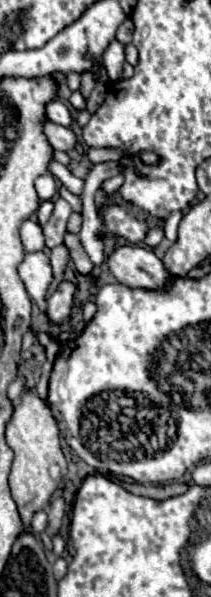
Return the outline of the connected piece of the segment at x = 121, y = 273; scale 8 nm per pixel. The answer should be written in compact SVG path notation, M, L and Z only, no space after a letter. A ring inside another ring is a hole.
M136 244L114 248L106 262L112 276L128 288L154 290L170 280L170 274L164 270L158 256Z

